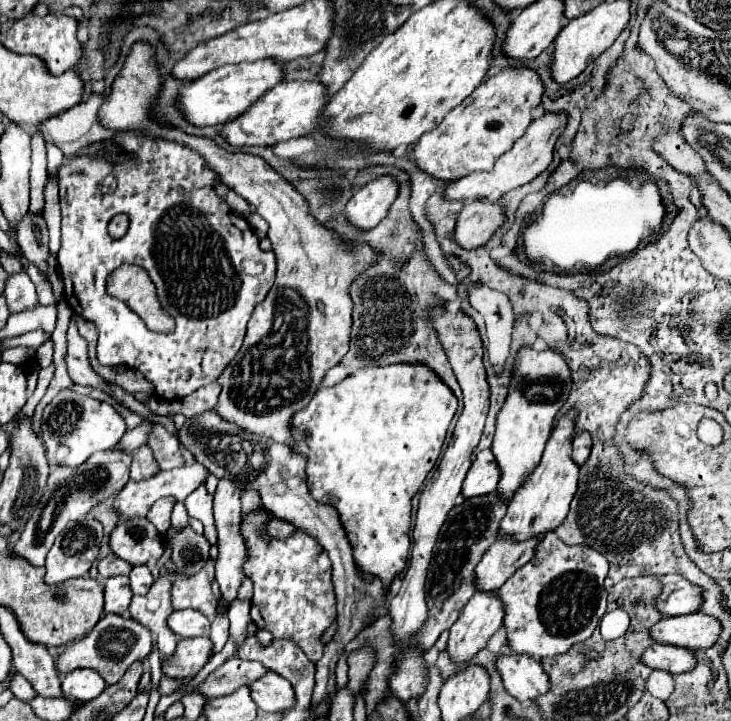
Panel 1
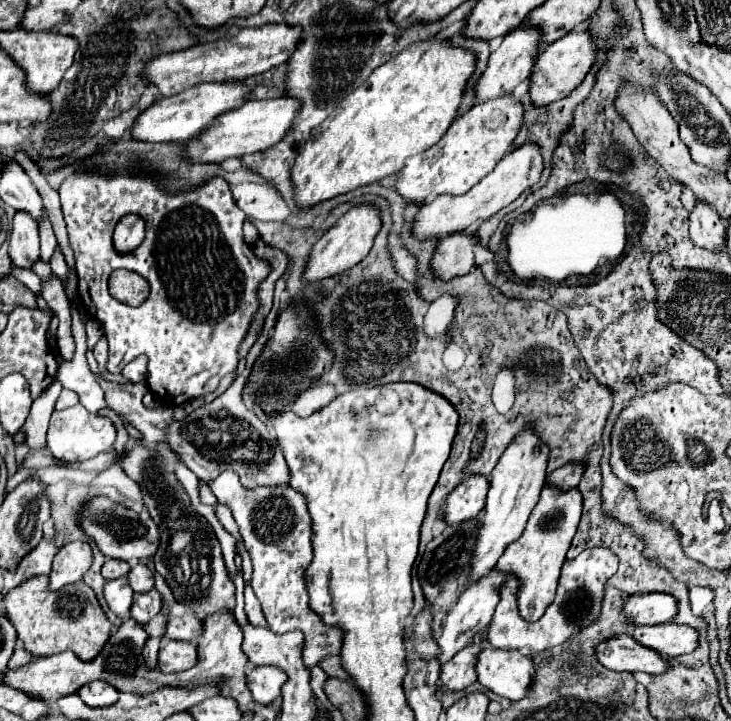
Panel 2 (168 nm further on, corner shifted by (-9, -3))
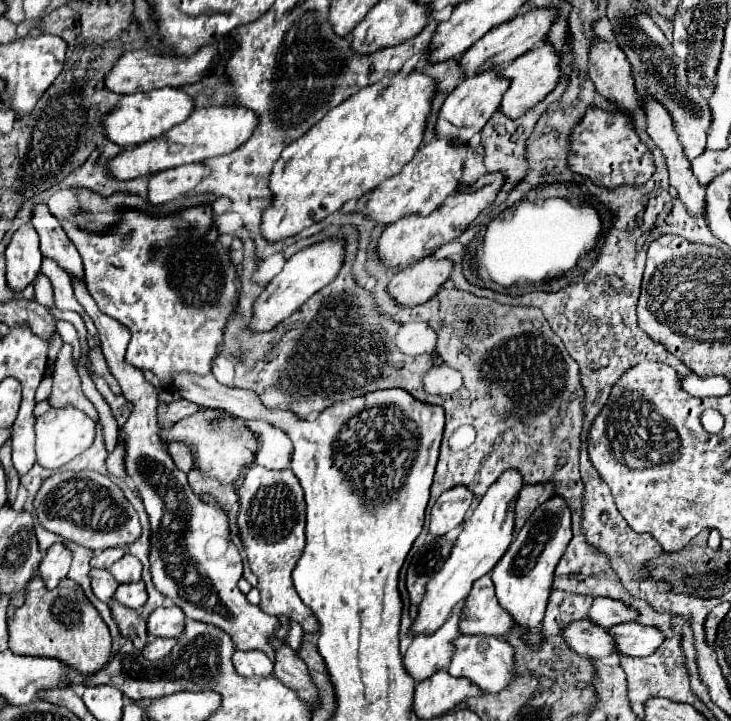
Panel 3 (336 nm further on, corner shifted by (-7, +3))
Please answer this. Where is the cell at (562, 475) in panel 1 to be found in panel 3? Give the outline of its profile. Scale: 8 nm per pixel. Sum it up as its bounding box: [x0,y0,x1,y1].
[491,495,571,643]

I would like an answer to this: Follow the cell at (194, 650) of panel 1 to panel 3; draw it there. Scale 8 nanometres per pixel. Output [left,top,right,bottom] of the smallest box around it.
[143,637,177,661]

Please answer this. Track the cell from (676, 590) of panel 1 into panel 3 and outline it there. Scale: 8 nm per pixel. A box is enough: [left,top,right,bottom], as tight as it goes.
[589,597,639,629]

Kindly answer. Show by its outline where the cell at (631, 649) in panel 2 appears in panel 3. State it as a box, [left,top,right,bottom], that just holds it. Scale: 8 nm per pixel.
[563,621,619,659]

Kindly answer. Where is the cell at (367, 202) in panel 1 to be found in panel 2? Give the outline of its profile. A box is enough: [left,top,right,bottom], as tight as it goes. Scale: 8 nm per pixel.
[301,205,381,285]

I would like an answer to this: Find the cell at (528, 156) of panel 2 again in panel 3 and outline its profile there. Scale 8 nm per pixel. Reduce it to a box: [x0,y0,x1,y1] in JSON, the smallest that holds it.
[377,171,505,269]

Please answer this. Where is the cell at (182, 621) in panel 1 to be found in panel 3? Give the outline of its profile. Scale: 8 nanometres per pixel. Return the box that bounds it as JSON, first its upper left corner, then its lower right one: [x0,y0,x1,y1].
[147,607,185,639]

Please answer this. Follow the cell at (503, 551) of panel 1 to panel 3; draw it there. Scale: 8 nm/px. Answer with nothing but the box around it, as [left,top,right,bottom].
[403,605,463,681]

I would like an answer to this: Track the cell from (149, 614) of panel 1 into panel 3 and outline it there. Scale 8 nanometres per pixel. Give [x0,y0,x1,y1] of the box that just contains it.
[115,581,147,609]

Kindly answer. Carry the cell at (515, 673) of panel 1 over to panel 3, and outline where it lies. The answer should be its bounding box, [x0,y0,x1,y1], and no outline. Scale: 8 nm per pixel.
[447,635,515,693]

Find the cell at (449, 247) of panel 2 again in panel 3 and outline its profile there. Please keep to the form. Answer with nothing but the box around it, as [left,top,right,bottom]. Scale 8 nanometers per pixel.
[389,255,455,305]

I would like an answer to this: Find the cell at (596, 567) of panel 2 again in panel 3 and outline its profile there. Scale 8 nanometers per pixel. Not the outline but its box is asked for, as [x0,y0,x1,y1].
[461,577,515,637]

